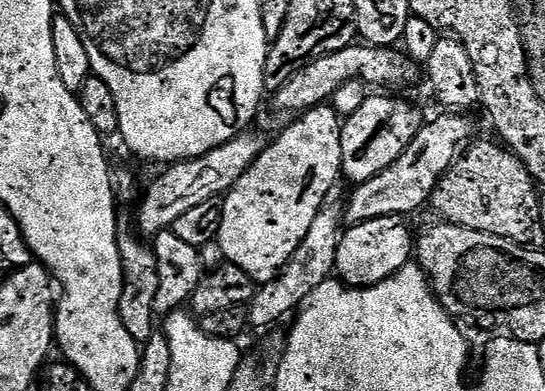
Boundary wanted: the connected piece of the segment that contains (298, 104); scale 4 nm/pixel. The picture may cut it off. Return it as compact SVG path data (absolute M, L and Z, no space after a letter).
M354 42L335 54L327 54L315 62L300 68L282 88L272 93L273 108L277 112L302 114L332 101L333 95L344 83L361 80L368 86L374 84L409 84L417 76L419 64L396 47L374 48L372 44Z

